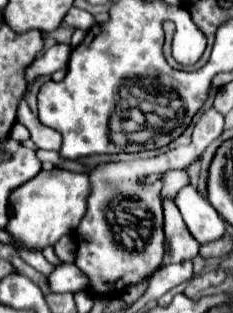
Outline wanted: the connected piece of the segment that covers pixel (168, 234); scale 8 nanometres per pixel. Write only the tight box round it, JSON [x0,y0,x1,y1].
[162,200,200,266]

